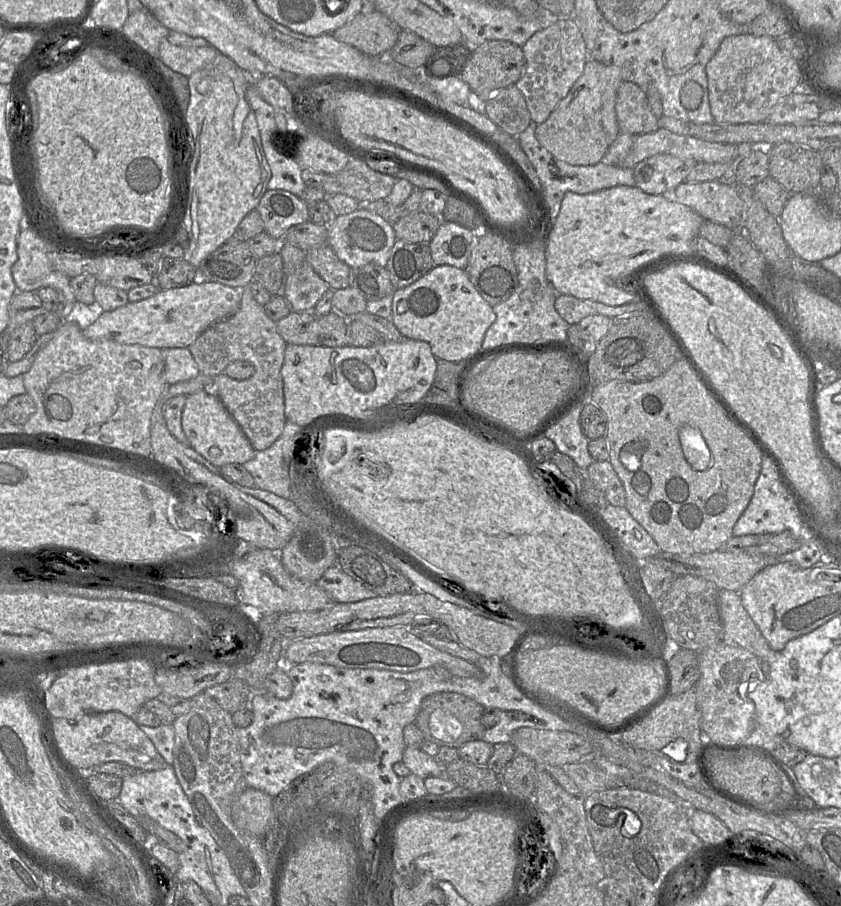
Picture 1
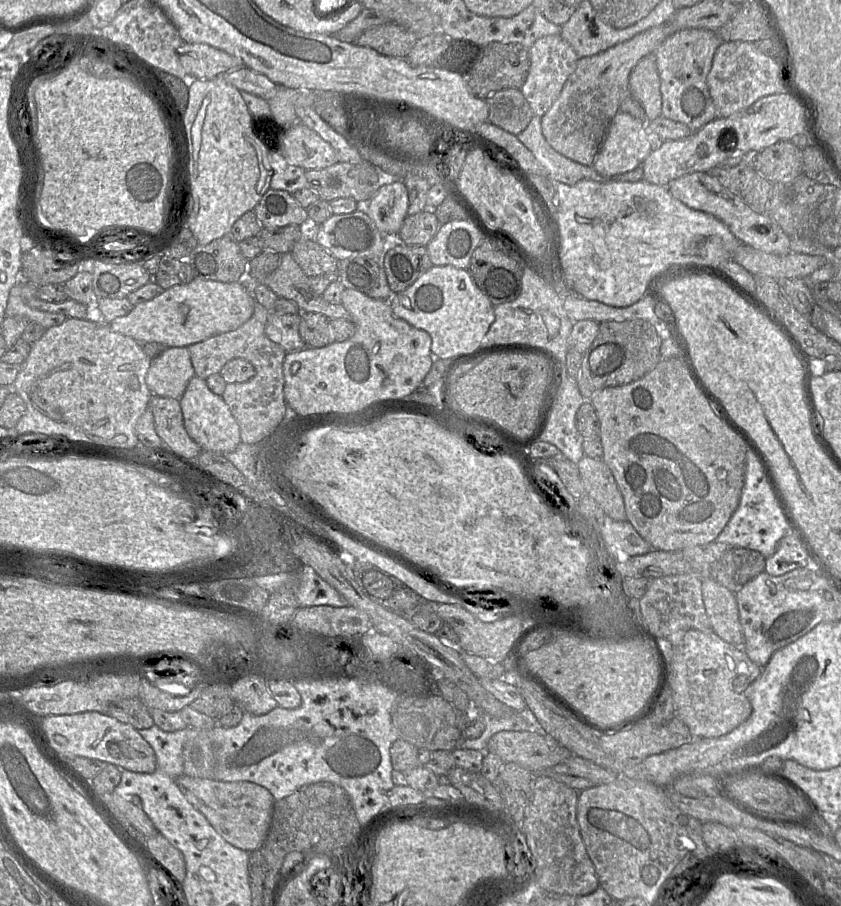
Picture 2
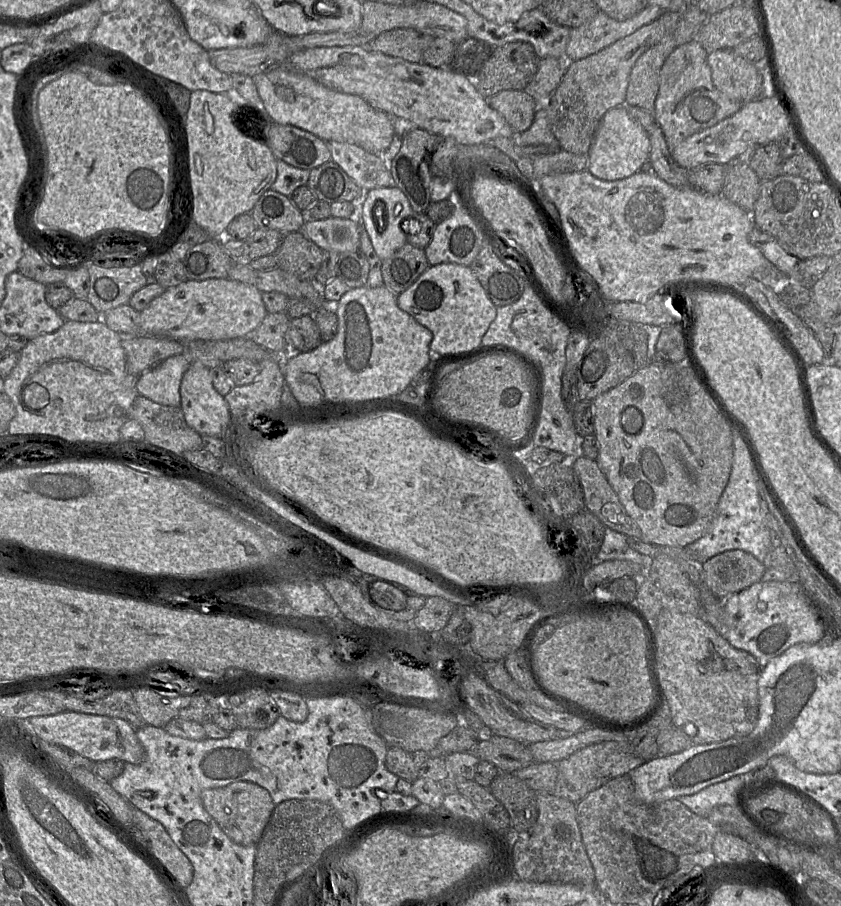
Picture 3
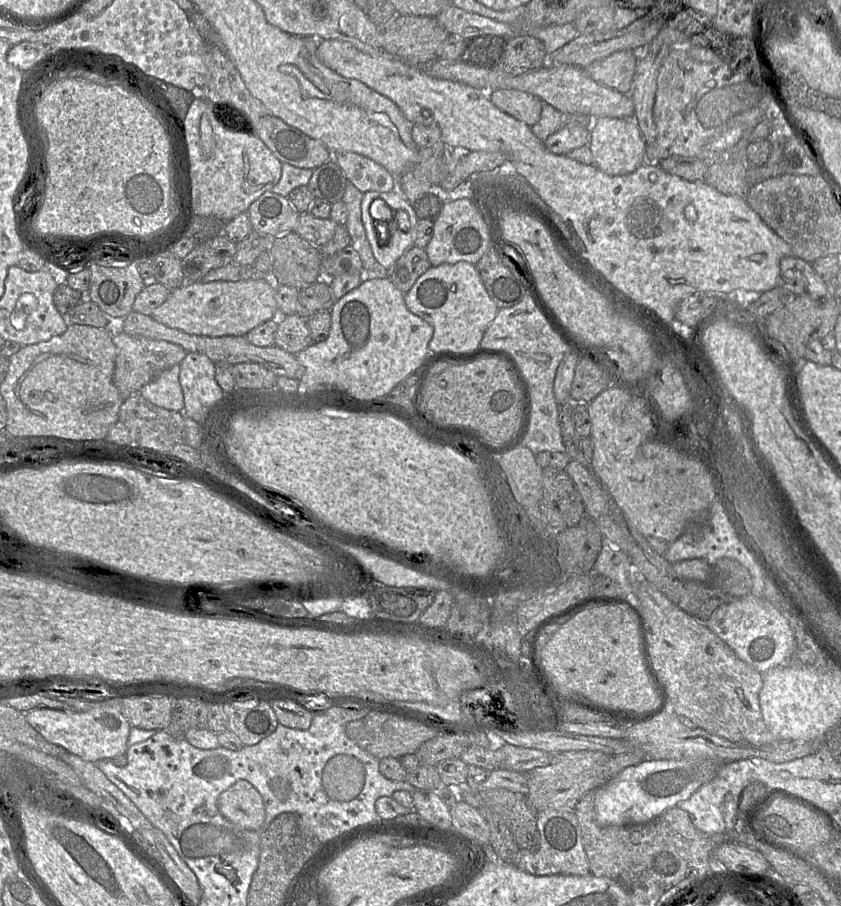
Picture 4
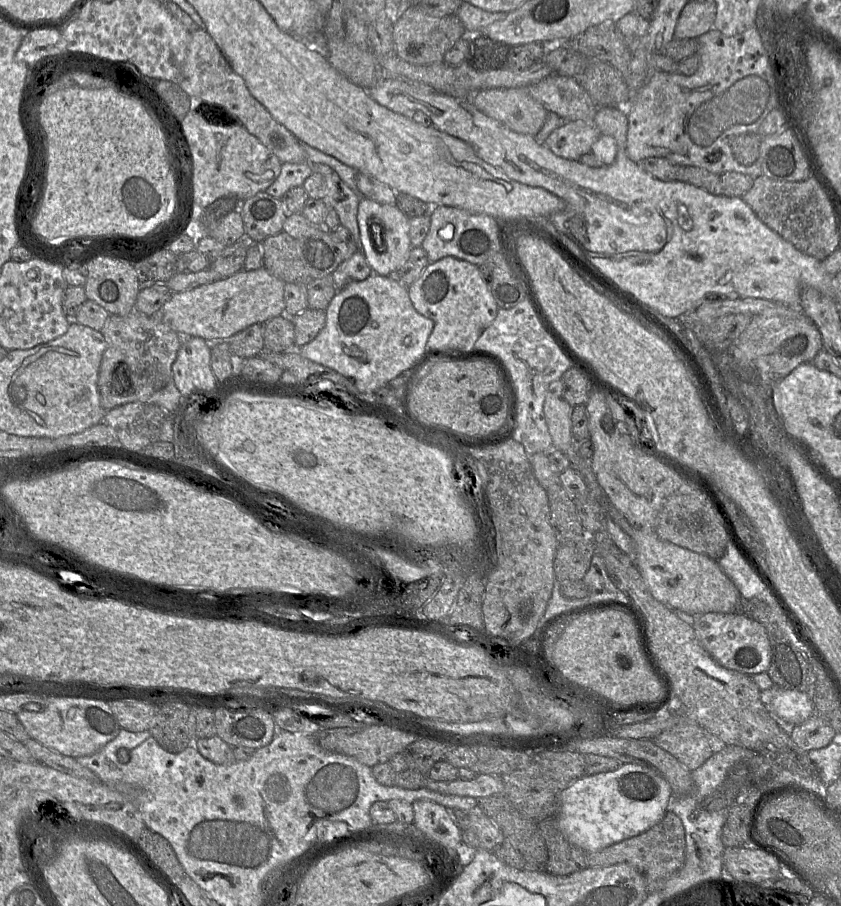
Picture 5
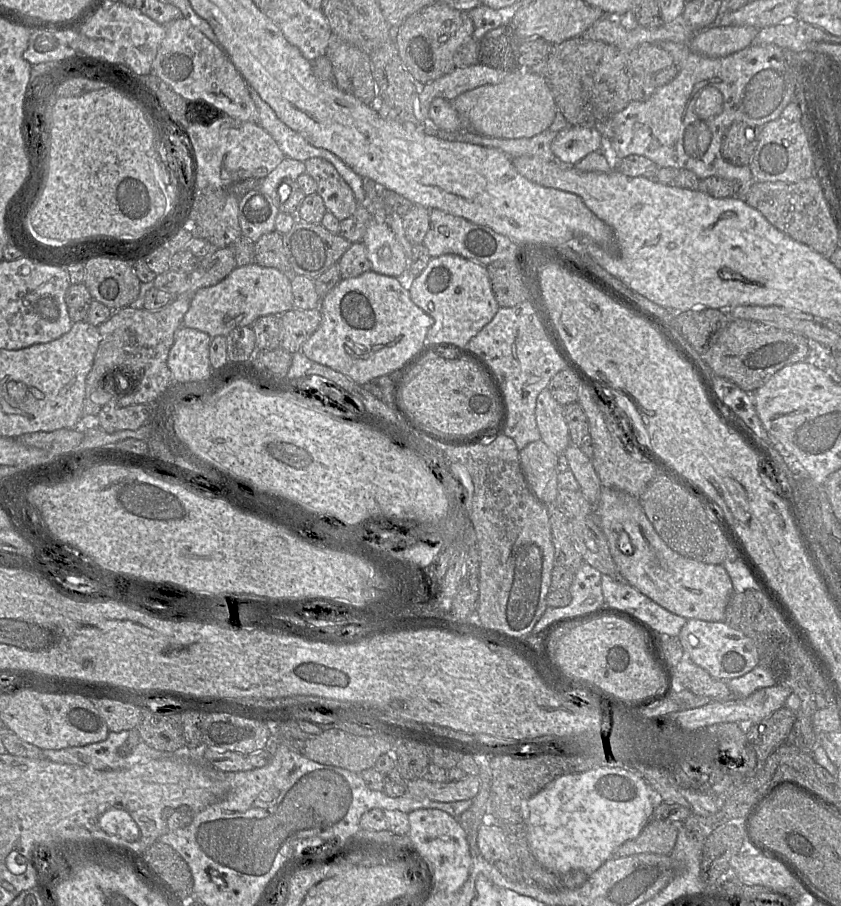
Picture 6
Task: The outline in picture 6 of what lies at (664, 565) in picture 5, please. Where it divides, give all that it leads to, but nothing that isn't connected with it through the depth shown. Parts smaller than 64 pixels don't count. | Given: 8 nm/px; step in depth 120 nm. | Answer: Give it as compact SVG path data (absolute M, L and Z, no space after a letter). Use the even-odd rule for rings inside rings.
M603 486L594 512L600 517L610 553L618 567L619 577L650 599L687 619L723 621L734 589L722 564L709 564L683 556L670 548L646 516L639 497Z

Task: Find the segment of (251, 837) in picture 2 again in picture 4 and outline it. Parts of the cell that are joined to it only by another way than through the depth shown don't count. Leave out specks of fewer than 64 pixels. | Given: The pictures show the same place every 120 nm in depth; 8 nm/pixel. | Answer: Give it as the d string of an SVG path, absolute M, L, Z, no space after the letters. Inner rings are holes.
M238 780L217 800L222 816L245 830L258 830L265 820L265 807L258 790L246 780Z

